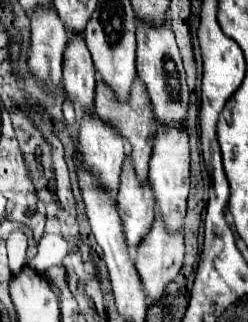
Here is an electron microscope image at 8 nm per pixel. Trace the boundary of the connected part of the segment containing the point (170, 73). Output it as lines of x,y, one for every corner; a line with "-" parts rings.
138,22
136,26
136,40
138,40
138,50
136,50
136,70
138,78
146,84
148,94
152,98
154,114
158,116
158,122
166,124
182,124
186,120
186,110
188,110
188,86
186,86
186,74
182,68
180,52
174,40
172,26
164,22
164,26
152,26
146,22

